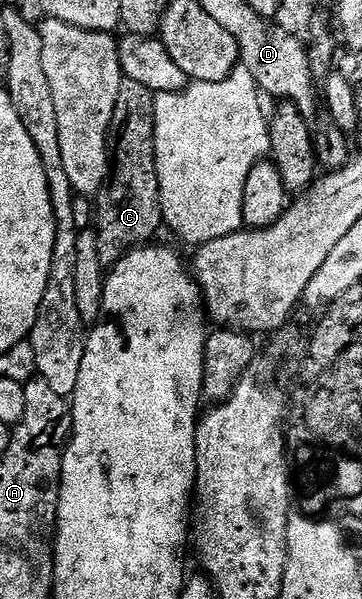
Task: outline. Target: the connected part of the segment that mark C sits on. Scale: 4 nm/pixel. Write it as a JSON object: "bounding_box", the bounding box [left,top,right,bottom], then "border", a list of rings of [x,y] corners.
{"bounding_box":[94,78,164,266],"border":[[[125,78],[122,86],[118,86],[118,102],[114,102],[114,118],[108,127],[108,177],[100,193],[94,197],[94,231],[98,238],[98,258],[102,258],[105,266],[117,264],[124,253],[147,245],[155,237],[152,235],[161,231],[164,222],[156,165],[155,105],[155,95],[149,88],[142,86],[142,82]]]}

